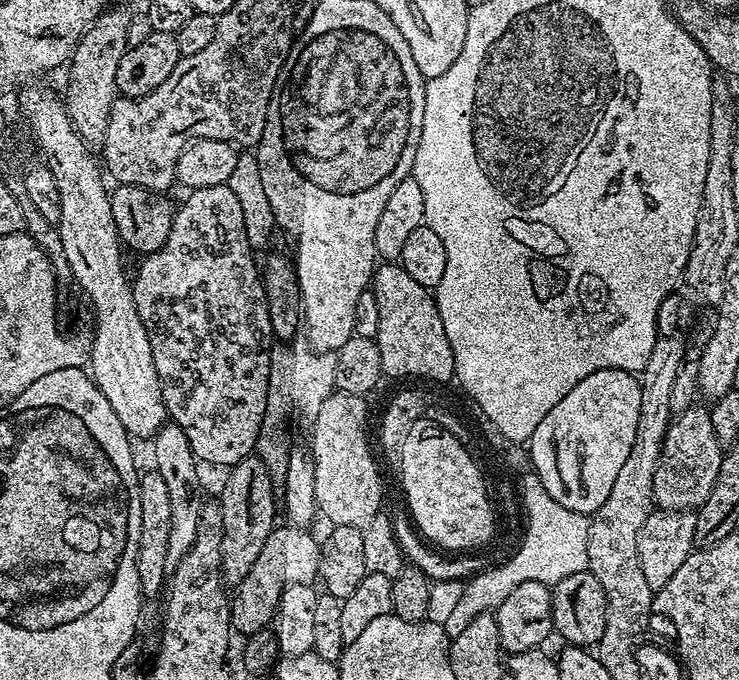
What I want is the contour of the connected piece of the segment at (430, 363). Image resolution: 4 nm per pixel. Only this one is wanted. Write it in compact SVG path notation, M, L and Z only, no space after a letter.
M384 262L377 267L372 274L370 290L378 302L378 334L375 342L378 354L382 354L384 376L417 376L420 380L451 381L456 375L454 350L450 350L450 341L446 339L435 295L429 289L418 286L418 282L414 282L414 278L410 278L410 274L406 274L406 270L396 262Z

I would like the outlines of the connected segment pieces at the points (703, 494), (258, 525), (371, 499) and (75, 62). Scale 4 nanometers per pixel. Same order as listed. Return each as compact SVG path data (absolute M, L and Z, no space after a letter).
M700 407L687 408L686 411L679 413L668 427L652 487L652 499L661 509L698 510L706 502L706 498L710 498L710 490L714 490L714 482L720 473L722 445L714 432L711 411L707 407Z
M251 454L244 460L237 462L236 465L229 467L224 480L224 485L220 488L218 503L222 510L222 566L220 572L224 575L224 583L228 586L235 586L250 574L250 566L254 566L254 561L258 559L266 538L270 538L272 529L277 527L276 512L278 516L278 492L272 489L274 479L268 468L260 460L258 455Z
M335 390L325 402L314 411L312 420L312 444L310 451L314 458L314 494L316 507L321 517L325 516L332 526L354 526L365 528L370 518L381 515L380 503L384 500L384 488L380 485L380 472L368 445L368 403L358 394L346 394Z
M109 6L100 13L100 17L90 25L76 43L72 58L67 65L68 89L62 92L64 106L68 117L82 142L93 150L103 149L106 142L106 126L110 122L110 106L118 98L116 79L118 62L126 54L128 39L126 30L130 26L133 9Z

